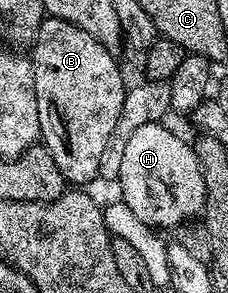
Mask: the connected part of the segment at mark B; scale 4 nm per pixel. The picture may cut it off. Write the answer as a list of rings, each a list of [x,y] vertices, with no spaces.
[[[45,17],[40,22],[36,34],[36,42],[31,44],[30,58],[34,69],[34,89],[38,101],[38,125],[43,146],[48,148],[58,169],[65,180],[72,185],[88,185],[100,174],[102,153],[106,150],[106,141],[110,141],[110,133],[114,133],[114,125],[118,125],[118,117],[122,113],[122,101],[126,90],[124,75],[120,72],[117,56],[111,55],[105,47],[86,29],[78,29],[65,19]]]

